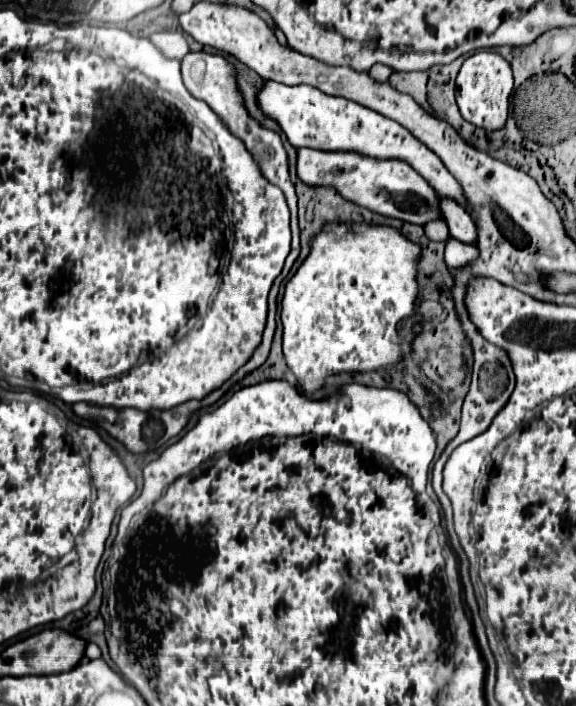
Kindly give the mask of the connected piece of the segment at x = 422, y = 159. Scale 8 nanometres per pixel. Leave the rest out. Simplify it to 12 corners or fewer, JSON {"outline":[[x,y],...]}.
{"outline":[[266,80],[264,116],[294,148],[410,164],[466,206],[440,158],[400,124],[308,84]]}

